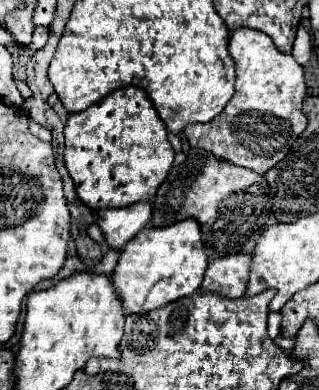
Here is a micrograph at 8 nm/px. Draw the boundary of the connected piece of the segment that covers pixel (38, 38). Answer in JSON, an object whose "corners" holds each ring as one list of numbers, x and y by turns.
{"corners":[[38,26,38,28,34,30,32,42,30,42,26,48,32,48,32,50,40,50,40,48,46,44,46,38,48,38,48,28,42,28,42,26]]}

